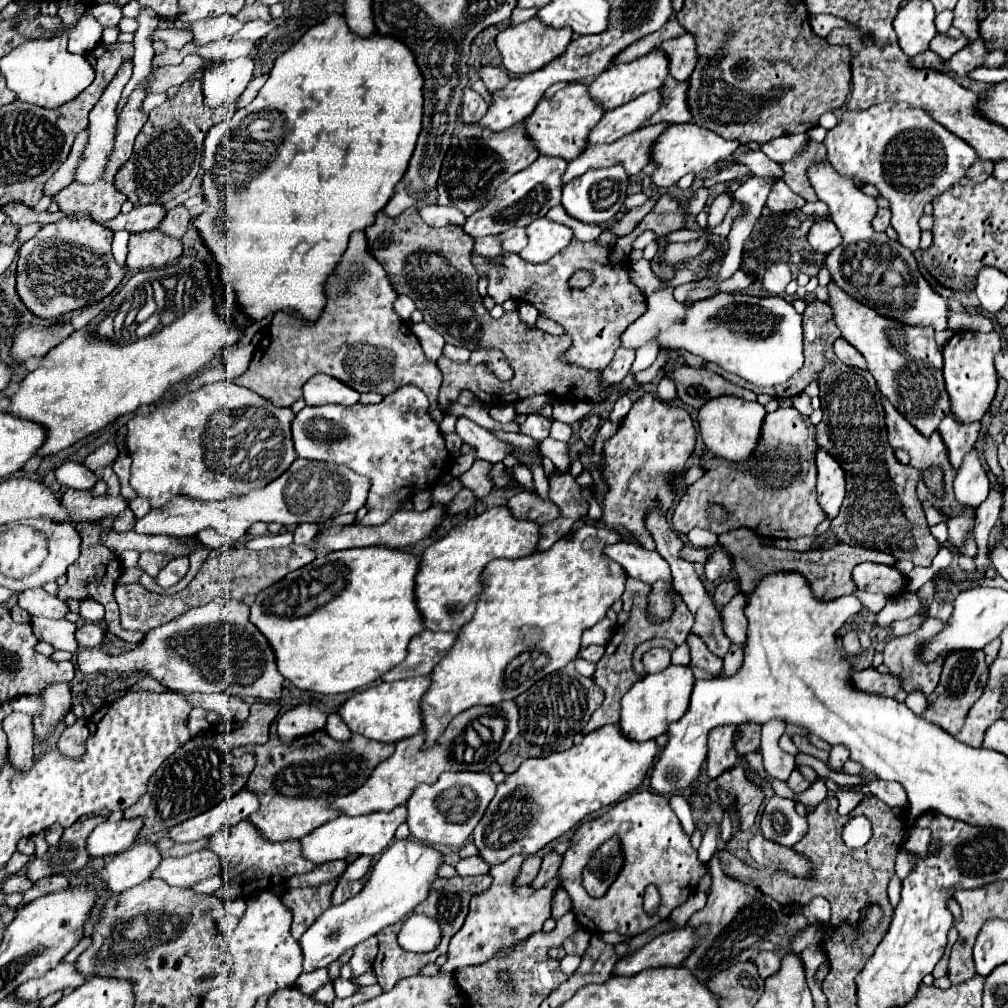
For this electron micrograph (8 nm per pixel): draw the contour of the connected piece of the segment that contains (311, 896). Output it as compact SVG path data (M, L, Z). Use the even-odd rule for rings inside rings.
M337 879L319 885L319 887L305 887L305 889L285 889L283 893L283 903L293 911L293 925L291 925L291 935L299 941L301 935L309 929L317 917L325 909L331 907L331 893L337 885Z

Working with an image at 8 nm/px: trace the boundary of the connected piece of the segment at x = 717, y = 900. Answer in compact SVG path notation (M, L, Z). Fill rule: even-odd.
M717 849L709 861L713 883L707 893L707 905L701 911L697 911L695 915L691 915L691 919L689 919L691 927L709 923L707 935L699 941L697 949L683 963L685 967L691 969L691 973L701 983L707 983L707 979L711 975L719 973L721 969L725 969L729 965L735 965L737 961L753 959L753 955L761 949L763 941L769 941L777 947L787 945L787 941L793 933L797 933L809 925L809 921L801 913L797 913L795 917L785 915L781 911L783 909L781 903L773 901L773 897L765 895L759 887L737 881L735 877L727 875L723 869L723 863L719 859L719 853L721 853L721 849Z

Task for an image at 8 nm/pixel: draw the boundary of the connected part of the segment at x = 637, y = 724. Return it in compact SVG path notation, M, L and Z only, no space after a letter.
M669 665L657 675L647 675L645 679L639 679L621 699L621 731L635 741L659 737L661 733L665 733L667 725L679 721L685 715L689 707L689 697L693 693L693 685L695 675L689 665Z

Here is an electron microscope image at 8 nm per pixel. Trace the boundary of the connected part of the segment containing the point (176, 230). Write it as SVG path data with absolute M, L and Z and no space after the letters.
M177 205L177 209L171 209L165 219L161 221L159 229L165 231L167 235L173 235L173 237L183 237L185 231L187 231L187 225L191 223L191 213L189 209L185 209L185 205Z

